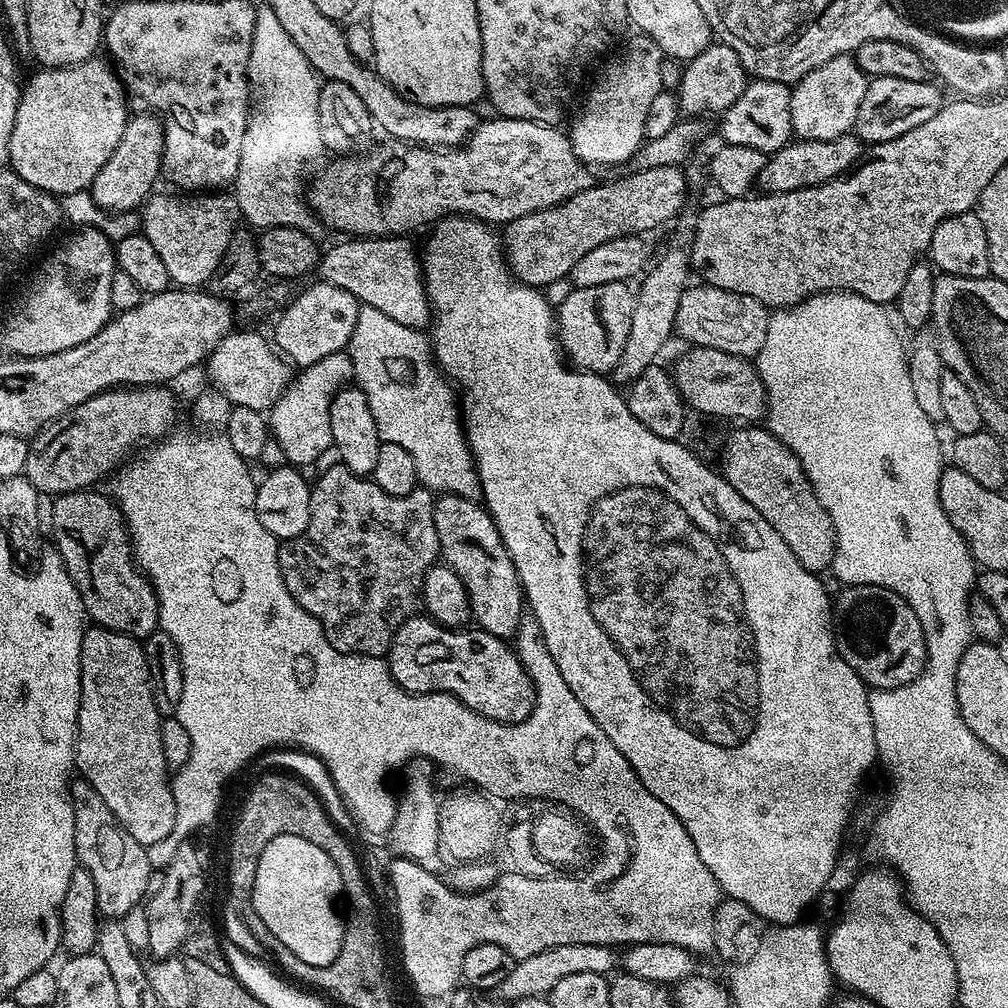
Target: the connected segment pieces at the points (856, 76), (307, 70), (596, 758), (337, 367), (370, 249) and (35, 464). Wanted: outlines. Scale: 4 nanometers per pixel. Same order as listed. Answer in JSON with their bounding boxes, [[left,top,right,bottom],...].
[[790,55,869,140],[234,2,326,230],[404,611,722,997],[270,351,353,466],[319,234,430,329],[24,386,172,498]]

